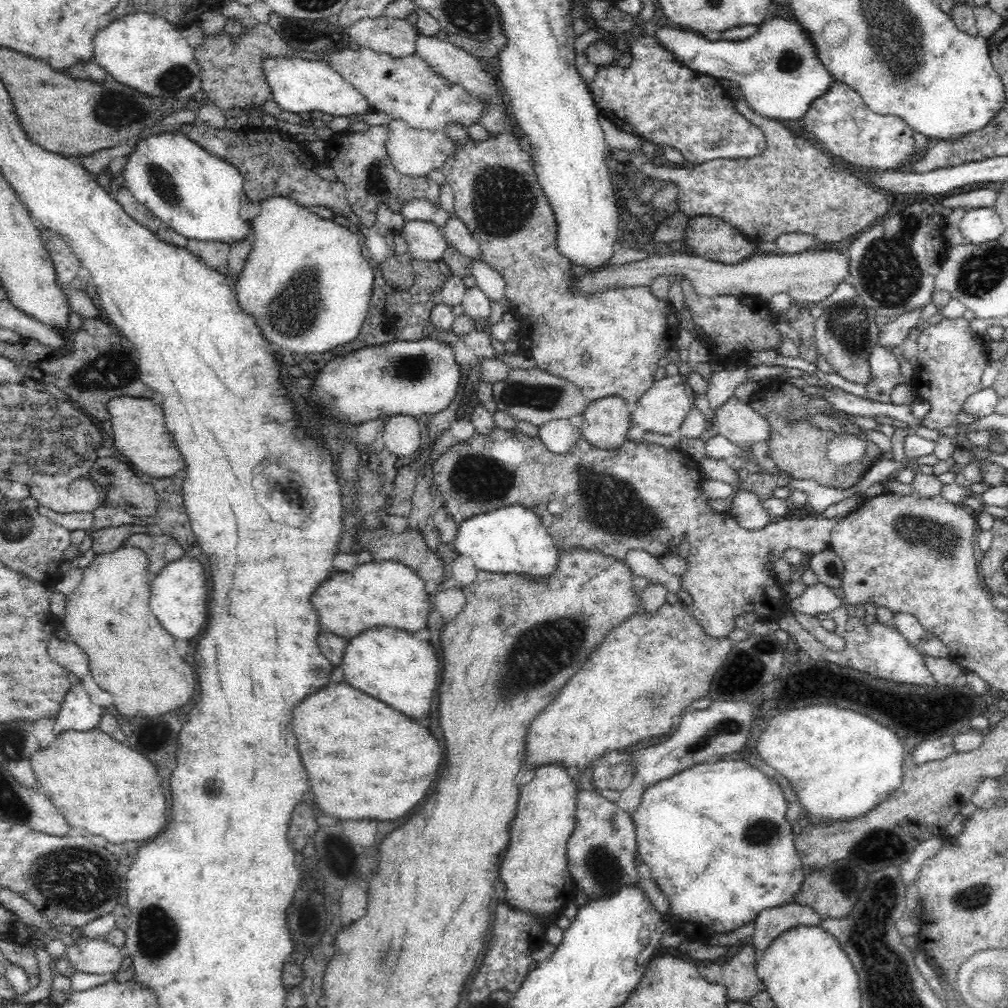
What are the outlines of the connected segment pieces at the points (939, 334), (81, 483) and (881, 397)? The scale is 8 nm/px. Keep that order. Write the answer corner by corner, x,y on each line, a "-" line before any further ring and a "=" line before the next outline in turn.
963,317
932,320
916,339
919,370
909,380
916,400
928,403
928,412
920,424
932,430
943,431
948,427
963,426
956,418
971,394
984,388
980,378
988,366
988,342
984,335
970,329
970,322
=
82,476
66,487
50,490
44,486
30,485
29,495
39,505
60,514
93,512
100,506
101,487
90,478
=
879,342
869,356
870,379
866,382
866,398
892,403
894,386
903,380
895,356

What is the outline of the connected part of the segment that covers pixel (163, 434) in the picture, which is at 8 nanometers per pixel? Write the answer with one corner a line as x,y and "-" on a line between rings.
120,396
106,402
106,411
112,423
114,448
126,458
129,466
155,479
168,478
185,468
184,459
165,425
162,404
153,404
147,398

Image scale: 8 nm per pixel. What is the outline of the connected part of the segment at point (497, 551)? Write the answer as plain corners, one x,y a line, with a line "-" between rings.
510,504
505,508
494,508
492,512
482,512
458,524
456,530
455,549
460,555
470,557
478,571
488,573
518,573
526,577
546,580
557,568
559,549
553,545
551,534
543,526
542,521
529,508
521,504

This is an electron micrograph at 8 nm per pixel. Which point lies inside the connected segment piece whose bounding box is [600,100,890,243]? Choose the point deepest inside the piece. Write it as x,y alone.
793,186

